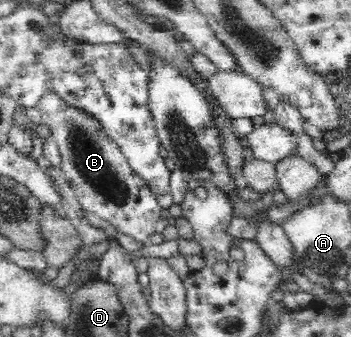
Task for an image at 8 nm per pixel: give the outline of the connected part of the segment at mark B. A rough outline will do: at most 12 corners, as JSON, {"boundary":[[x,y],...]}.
{"boundary":[[48,90],[35,108],[80,206],[134,240],[158,199],[98,122]]}

